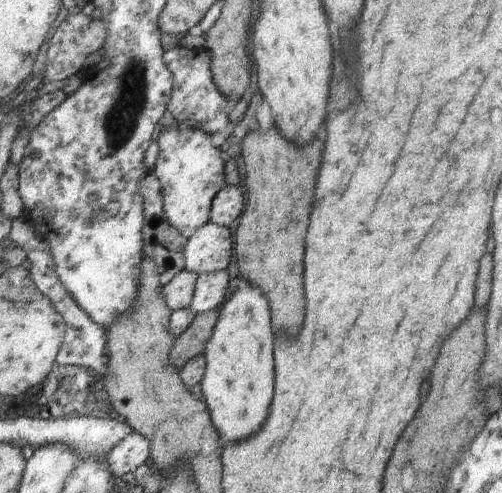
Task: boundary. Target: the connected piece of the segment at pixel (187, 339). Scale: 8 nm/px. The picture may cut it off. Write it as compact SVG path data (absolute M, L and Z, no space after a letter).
M221 308L206 313L197 314L192 325L176 340L171 351L173 364L182 370L192 358L198 354L204 354L207 343L215 331L217 320L221 314Z

